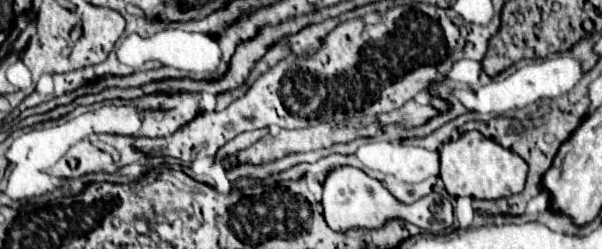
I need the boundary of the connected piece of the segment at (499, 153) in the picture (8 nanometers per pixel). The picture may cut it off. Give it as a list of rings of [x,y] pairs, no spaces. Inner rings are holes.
[[[469,131],[457,141],[447,141],[439,149],[441,179],[453,197],[475,199],[503,199],[521,193],[527,177],[527,163],[511,149],[501,147],[493,139],[483,137],[479,131]]]

